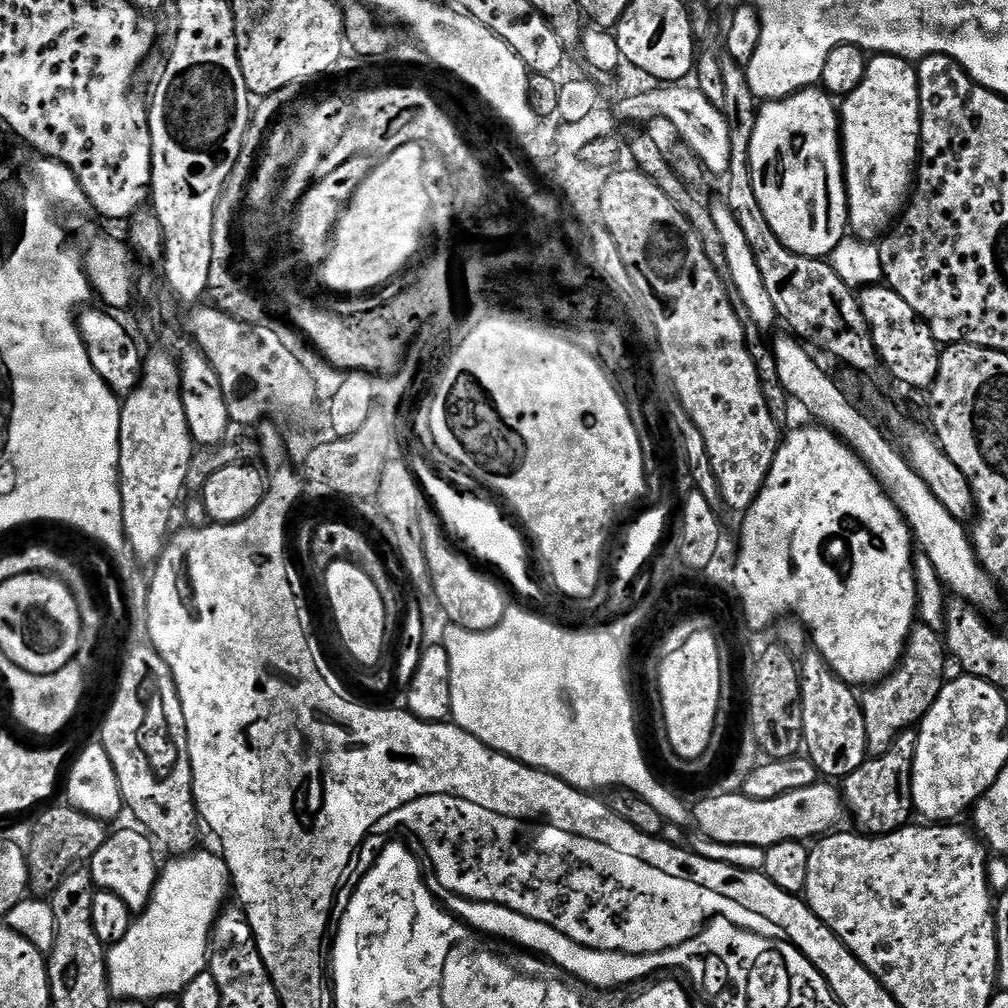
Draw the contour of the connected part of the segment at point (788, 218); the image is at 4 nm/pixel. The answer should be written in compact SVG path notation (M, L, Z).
M823 87L803 88L802 91L795 92L792 96L787 96L781 100L770 100L759 105L756 125L754 126L754 138L750 138L750 174L754 178L754 194L762 206L762 214L766 218L770 230L774 230L776 237L794 254L817 258L831 257L834 246L838 246L838 242L844 240L848 228L848 191L844 185L844 158L840 138L838 104L829 93L824 91Z

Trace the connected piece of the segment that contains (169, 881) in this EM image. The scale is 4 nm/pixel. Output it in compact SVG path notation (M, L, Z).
M195 850L188 855L177 855L169 859L165 868L163 865L159 869L150 902L133 919L130 930L126 930L126 938L107 949L108 985L112 987L113 997L141 1002L153 1002L164 996L179 997L184 988L190 986L194 978L198 978L198 974L206 971L212 930L225 907L224 899L230 896L232 882L228 863L224 861L223 855L213 852Z

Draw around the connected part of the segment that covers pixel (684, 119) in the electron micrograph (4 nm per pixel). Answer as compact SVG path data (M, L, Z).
M676 82L671 86L656 86L653 92L628 96L620 104L620 116L624 120L652 120L655 116L661 116L668 120L670 127L676 128L685 146L704 163L706 171L720 178L727 177L730 170L730 126L723 111L714 106L696 86L684 87L688 86Z

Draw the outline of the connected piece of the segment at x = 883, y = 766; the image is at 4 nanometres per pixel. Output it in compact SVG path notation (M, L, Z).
M903 732L886 754L865 760L854 774L843 777L842 795L846 801L850 820L866 836L885 836L897 832L909 823L914 816L912 807L912 771L916 753L916 732Z

